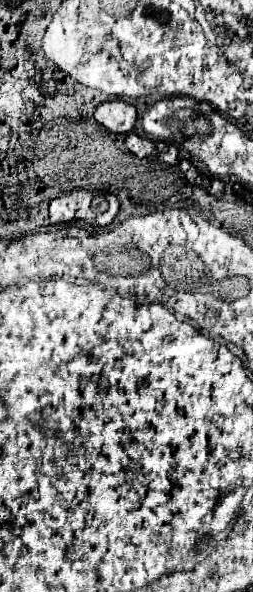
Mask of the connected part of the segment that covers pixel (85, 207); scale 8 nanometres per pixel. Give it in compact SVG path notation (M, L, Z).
M75 189L67 195L61 195L57 199L51 201L49 205L49 217L53 223L61 223L61 221L71 221L71 219L81 219L93 225L109 225L113 221L113 217L119 211L119 203L111 201L109 195L109 207L105 213L95 213L93 211L93 199L101 195L99 191L87 191L87 189Z

